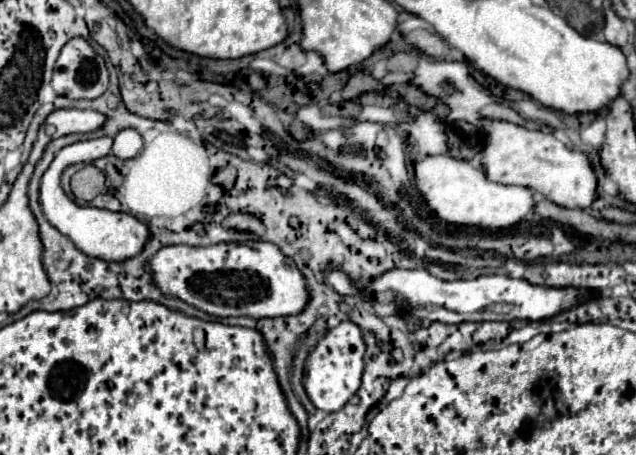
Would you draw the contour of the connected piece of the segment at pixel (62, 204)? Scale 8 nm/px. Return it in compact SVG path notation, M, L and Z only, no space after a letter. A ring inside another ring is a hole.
M100 137L94 141L84 141L84 143L72 143L62 147L54 161L50 163L48 171L42 175L40 181L40 207L44 217L48 219L50 225L54 225L62 235L66 235L82 253L88 253L90 257L98 257L104 261L122 261L128 257L134 257L140 253L144 247L144 241L148 239L148 229L146 223L136 221L136 217L128 213L114 213L108 209L96 209L96 207L78 207L72 199L68 199L60 187L60 177L62 171L72 165L72 163L86 163L94 161L98 157L104 157L112 149L112 139L110 137Z

